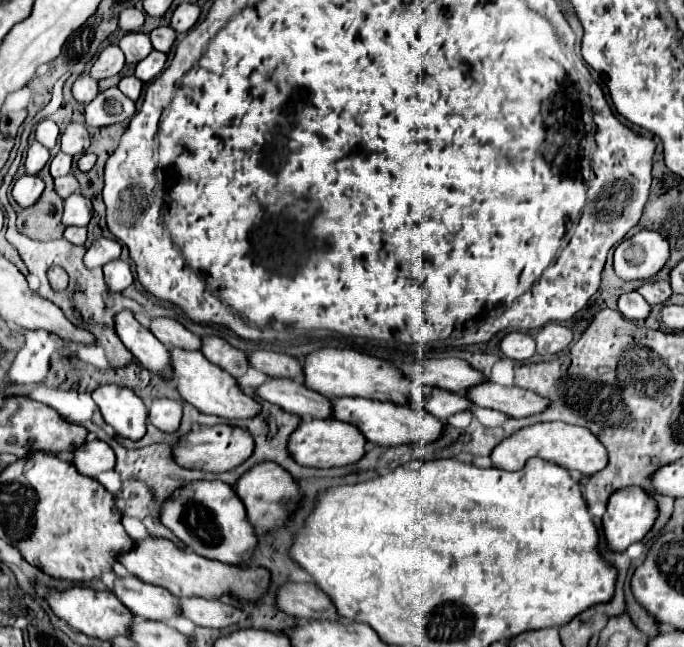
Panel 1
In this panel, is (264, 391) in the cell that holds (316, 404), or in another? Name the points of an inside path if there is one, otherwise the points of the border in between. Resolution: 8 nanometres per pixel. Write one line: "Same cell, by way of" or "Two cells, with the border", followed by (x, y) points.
Same cell, by way of (290, 400)

